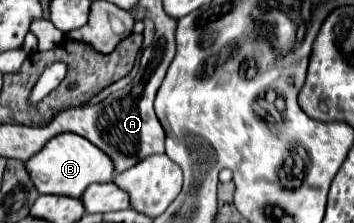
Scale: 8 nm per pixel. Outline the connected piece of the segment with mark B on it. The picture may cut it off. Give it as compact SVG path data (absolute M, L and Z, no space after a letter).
M72 132L54 136L36 156L32 156L28 160L28 172L40 194L64 194L72 198L80 198L94 182L110 182L116 174L114 162L108 158L108 154Z

